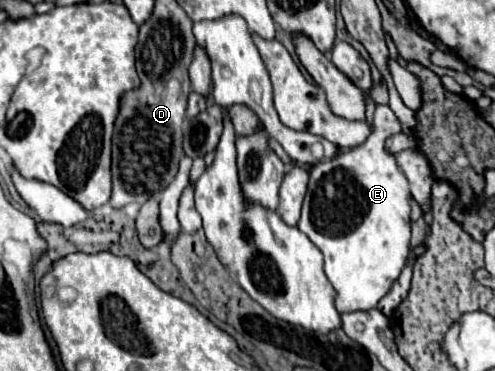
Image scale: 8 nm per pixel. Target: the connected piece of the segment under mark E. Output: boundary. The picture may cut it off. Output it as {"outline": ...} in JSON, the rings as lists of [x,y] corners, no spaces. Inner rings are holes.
{"outline":[[[376,105],[374,109],[374,121],[372,121],[372,131],[370,131],[370,137],[358,145],[356,149],[352,151],[342,151],[334,161],[322,161],[318,165],[314,165],[314,169],[310,171],[310,183],[308,183],[308,193],[306,193],[306,199],[304,199],[304,205],[302,205],[302,217],[300,217],[300,223],[298,223],[298,229],[302,233],[308,235],[308,239],[322,251],[324,255],[324,273],[328,277],[328,281],[332,283],[332,287],[336,289],[336,309],[340,313],[354,313],[354,311],[368,311],[368,309],[374,309],[378,305],[378,301],[390,291],[392,283],[400,277],[406,261],[408,261],[408,255],[410,255],[410,185],[404,177],[404,173],[398,169],[396,165],[396,159],[392,155],[388,155],[384,151],[384,141],[392,135],[392,133],[400,133],[400,121],[398,117],[392,113],[392,109],[388,105]]]}

